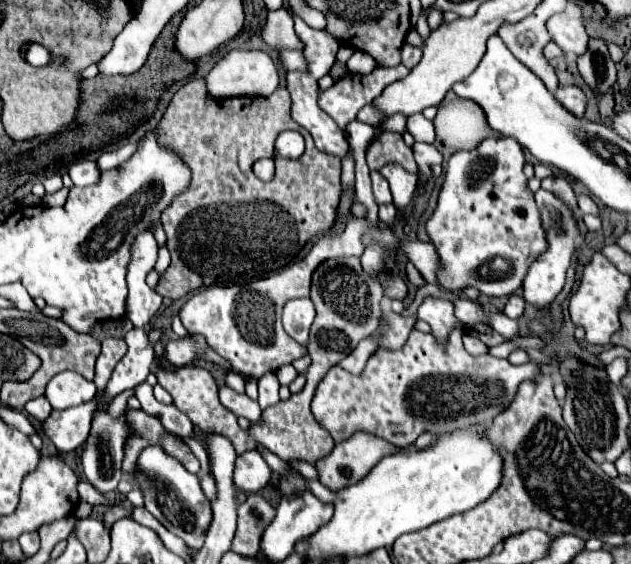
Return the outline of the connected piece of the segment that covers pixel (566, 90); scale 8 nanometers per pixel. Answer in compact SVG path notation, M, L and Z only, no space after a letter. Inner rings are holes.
M566 85L566 87L558 87L556 91L554 91L554 95L556 95L556 99L568 109L568 111L572 111L574 115L578 115L578 117L582 117L584 115L584 111L586 111L586 93L578 87L578 85Z

